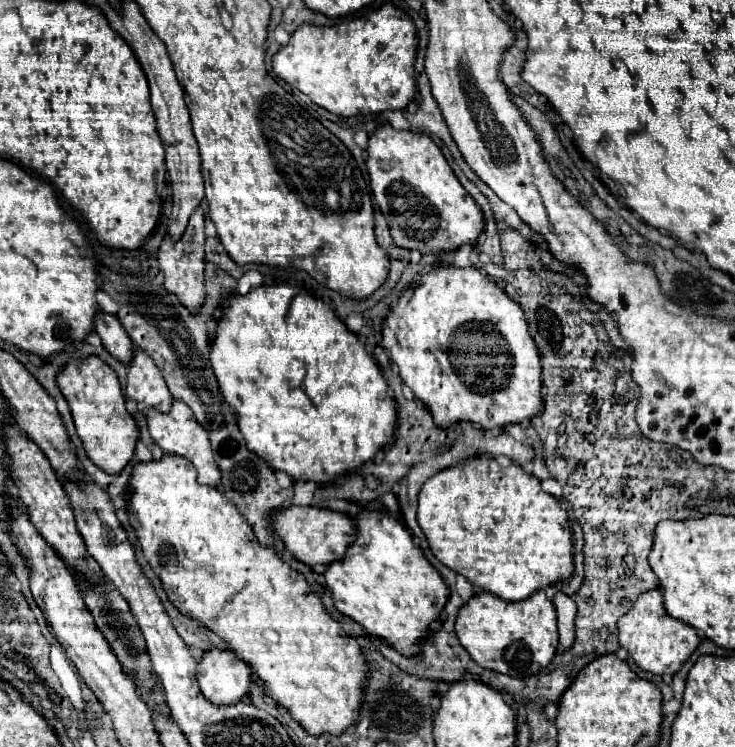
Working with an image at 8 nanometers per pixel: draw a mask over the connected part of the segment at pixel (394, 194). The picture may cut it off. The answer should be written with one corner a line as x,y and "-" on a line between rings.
386,123
370,135
366,151
372,193
398,247
440,253
476,241
484,229
482,211
456,179
440,147
426,133
396,131

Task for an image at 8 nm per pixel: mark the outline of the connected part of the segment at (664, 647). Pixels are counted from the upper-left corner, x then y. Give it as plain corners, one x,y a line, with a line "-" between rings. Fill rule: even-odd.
650,589
642,591
630,611
618,619
618,641
640,669
654,675
674,675
698,647
700,637
690,625
670,617
666,609
662,609
660,589

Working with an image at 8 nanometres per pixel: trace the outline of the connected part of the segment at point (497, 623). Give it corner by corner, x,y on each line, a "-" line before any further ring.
480,591
458,609
456,633
462,647
474,657
474,661
478,661
478,665
518,679
526,677
526,669
528,675
536,675
548,667
558,651
556,609
544,591
536,591
528,599
516,603

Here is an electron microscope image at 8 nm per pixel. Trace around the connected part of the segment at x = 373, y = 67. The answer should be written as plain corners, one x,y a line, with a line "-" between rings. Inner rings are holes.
392,3
364,17
336,25
300,25
286,45
272,57
274,73
306,93
316,105
342,117
368,115
388,109
404,109
416,97
414,57
416,27
412,19

